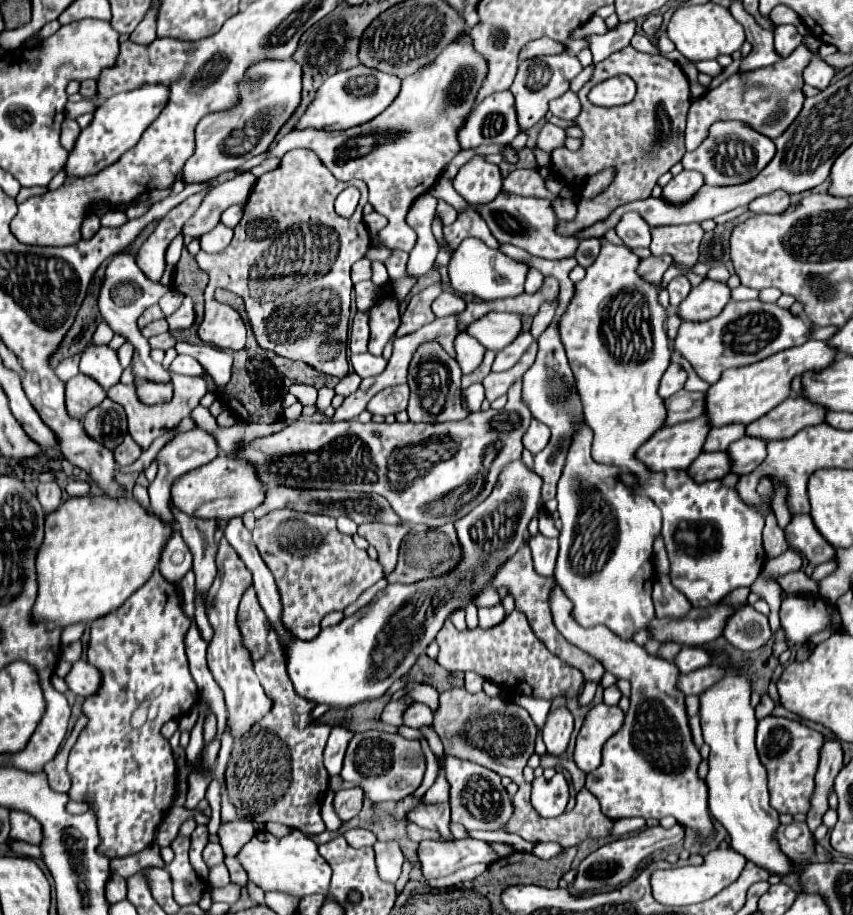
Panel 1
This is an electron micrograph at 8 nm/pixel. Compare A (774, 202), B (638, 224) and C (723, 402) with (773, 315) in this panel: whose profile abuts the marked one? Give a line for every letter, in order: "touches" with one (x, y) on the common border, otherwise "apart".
A: apart
B: apart
C: touches (759, 361)

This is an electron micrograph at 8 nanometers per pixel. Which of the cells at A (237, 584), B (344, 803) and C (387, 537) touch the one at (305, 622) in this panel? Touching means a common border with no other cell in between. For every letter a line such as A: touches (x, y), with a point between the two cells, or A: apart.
A: apart
B: apart
C: touches (381, 567)

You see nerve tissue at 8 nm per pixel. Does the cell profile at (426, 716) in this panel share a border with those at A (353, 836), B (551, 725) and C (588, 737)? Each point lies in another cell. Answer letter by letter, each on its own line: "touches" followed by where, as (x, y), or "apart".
A: apart
B: apart
C: apart

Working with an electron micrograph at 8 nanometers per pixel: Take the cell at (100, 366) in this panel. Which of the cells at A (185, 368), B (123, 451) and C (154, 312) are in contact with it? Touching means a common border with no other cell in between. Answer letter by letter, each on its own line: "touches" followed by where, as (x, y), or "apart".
A: apart
B: apart
C: apart

